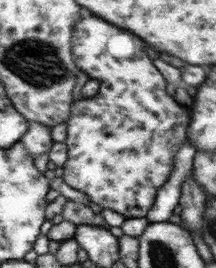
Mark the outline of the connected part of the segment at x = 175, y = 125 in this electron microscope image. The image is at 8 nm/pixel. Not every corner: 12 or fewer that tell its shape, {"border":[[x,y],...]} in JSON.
{"border":[[98,16],[73,57],[63,179],[144,218],[188,122],[146,42]]}

